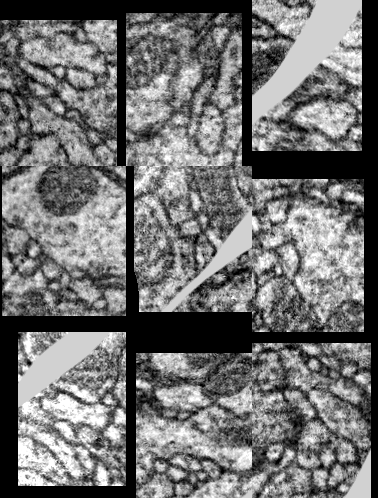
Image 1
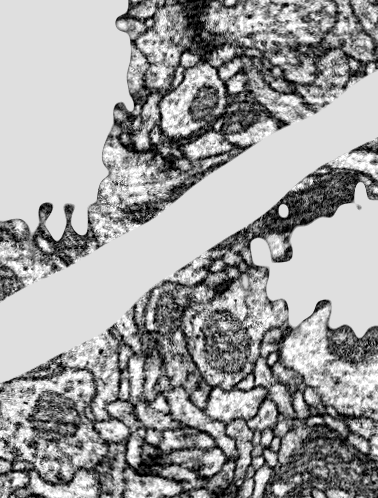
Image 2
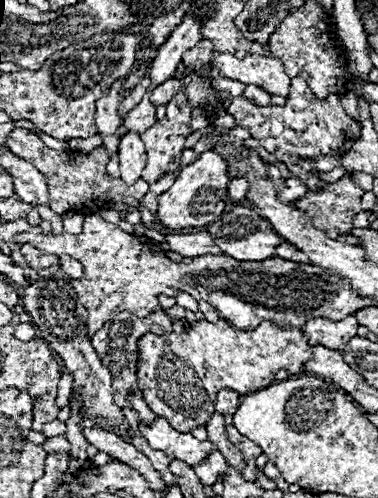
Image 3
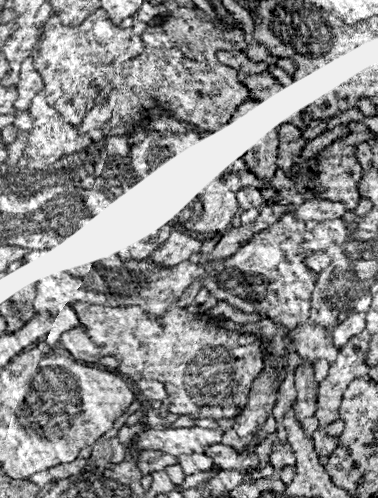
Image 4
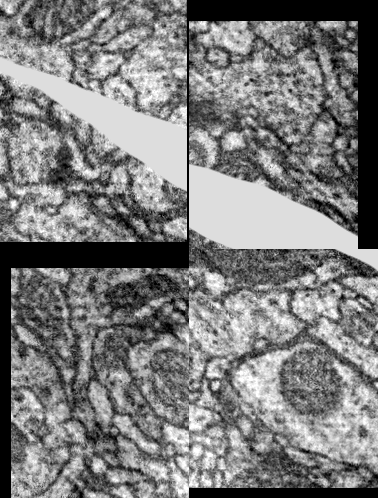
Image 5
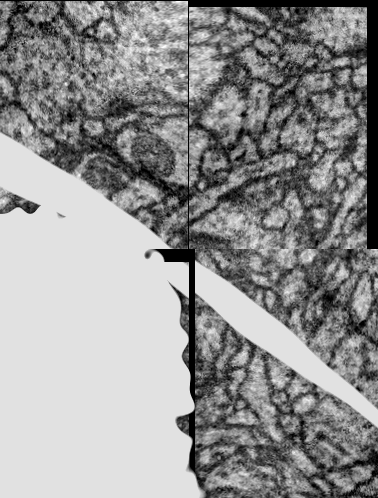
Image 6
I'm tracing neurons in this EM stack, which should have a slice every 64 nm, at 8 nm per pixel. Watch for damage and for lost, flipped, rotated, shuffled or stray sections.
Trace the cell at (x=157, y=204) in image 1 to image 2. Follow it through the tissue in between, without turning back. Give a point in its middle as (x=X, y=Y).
(x=35, y=419)

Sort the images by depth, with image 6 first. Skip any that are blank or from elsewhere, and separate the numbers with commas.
6, 4, 5, 2, 3, 1

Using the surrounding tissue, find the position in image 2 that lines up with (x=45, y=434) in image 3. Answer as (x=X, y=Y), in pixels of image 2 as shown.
(x=102, y=415)

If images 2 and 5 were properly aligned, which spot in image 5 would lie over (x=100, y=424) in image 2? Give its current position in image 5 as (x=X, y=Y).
(x=52, y=446)

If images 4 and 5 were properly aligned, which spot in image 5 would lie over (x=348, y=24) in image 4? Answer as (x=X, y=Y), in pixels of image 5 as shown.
(x=17, y=7)

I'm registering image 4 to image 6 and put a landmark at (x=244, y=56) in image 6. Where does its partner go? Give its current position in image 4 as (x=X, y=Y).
(x=259, y=84)

